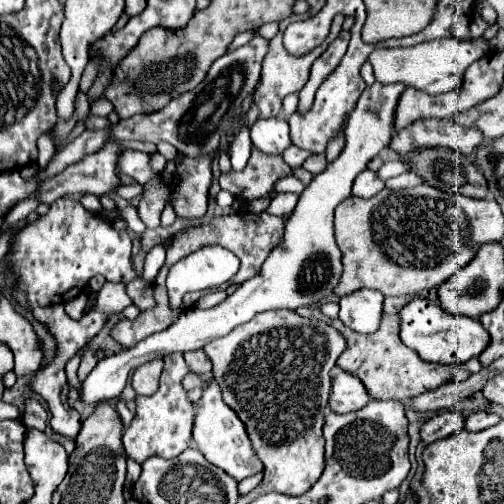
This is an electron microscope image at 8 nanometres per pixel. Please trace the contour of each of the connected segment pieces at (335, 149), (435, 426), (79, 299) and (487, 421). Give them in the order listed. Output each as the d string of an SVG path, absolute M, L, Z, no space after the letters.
M338 134L330 144L328 144L328 148L326 148L326 160L328 162L332 162L332 160L336 160L336 156L340 156L340 152L342 152L342 148L344 148L344 134Z
M444 410L422 424L420 436L422 436L424 444L432 444L440 438L446 438L446 436L462 430L462 428L464 428L464 418L454 410Z
M78 294L76 298L72 298L70 302L66 302L64 304L64 310L68 312L68 316L72 318L72 320L80 320L82 316L84 316L84 312L86 312L86 306L88 306L88 294Z
M474 412L466 418L466 430L470 432L480 432L484 428L490 428L490 426L496 426L502 418L498 414L492 414L492 412Z

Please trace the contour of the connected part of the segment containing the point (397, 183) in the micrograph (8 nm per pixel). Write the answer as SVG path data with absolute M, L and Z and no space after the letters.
M404 172L404 174L400 174L400 176L394 176L394 178L386 180L384 184L386 184L390 190L396 190L396 188L408 188L408 186L418 186L418 184L420 184L420 178L418 178L416 174Z

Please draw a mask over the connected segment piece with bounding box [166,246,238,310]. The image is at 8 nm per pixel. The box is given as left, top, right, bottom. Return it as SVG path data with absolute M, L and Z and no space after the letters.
M206 246L202 250L188 254L184 260L178 260L170 268L170 274L167 276L169 302L172 300L170 307L173 310L181 310L186 292L218 288L220 284L224 284L218 280L228 282L236 272L238 272L238 260L226 248Z

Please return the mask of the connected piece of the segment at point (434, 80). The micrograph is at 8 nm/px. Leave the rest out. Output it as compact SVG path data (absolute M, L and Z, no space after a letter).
M440 38L432 42L424 42L412 48L394 48L394 50L374 50L368 62L374 66L376 80L382 84L390 82L404 82L428 94L444 94L452 88L462 84L464 70L478 60L482 54L488 52L486 38L470 38L470 40L456 40L456 38Z

